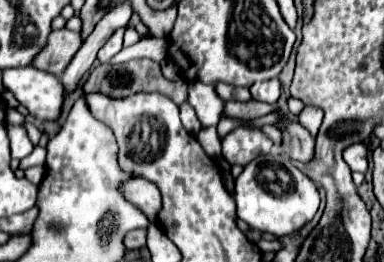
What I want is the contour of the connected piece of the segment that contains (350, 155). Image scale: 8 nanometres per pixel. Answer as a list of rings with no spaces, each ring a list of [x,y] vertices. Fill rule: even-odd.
[[[352,143],[352,145],[348,145],[348,147],[344,149],[342,157],[344,157],[344,161],[348,163],[348,167],[350,167],[352,171],[366,173],[366,169],[368,169],[366,153],[368,153],[368,151],[366,151],[366,145],[364,145],[364,143]]]

